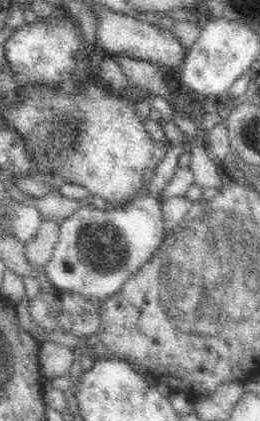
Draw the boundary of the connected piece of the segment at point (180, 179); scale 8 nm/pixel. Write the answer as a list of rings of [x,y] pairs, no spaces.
[[[181,166],[177,168],[157,196],[143,192],[129,204],[117,209],[99,210],[99,208],[89,205],[75,210],[60,224],[57,244],[53,247],[49,262],[45,266],[49,280],[57,289],[77,293],[91,304],[99,307],[104,300],[118,293],[131,276],[139,272],[153,258],[158,248],[163,244],[166,235],[162,215],[163,204],[173,198],[183,196],[193,183],[191,169]]]

